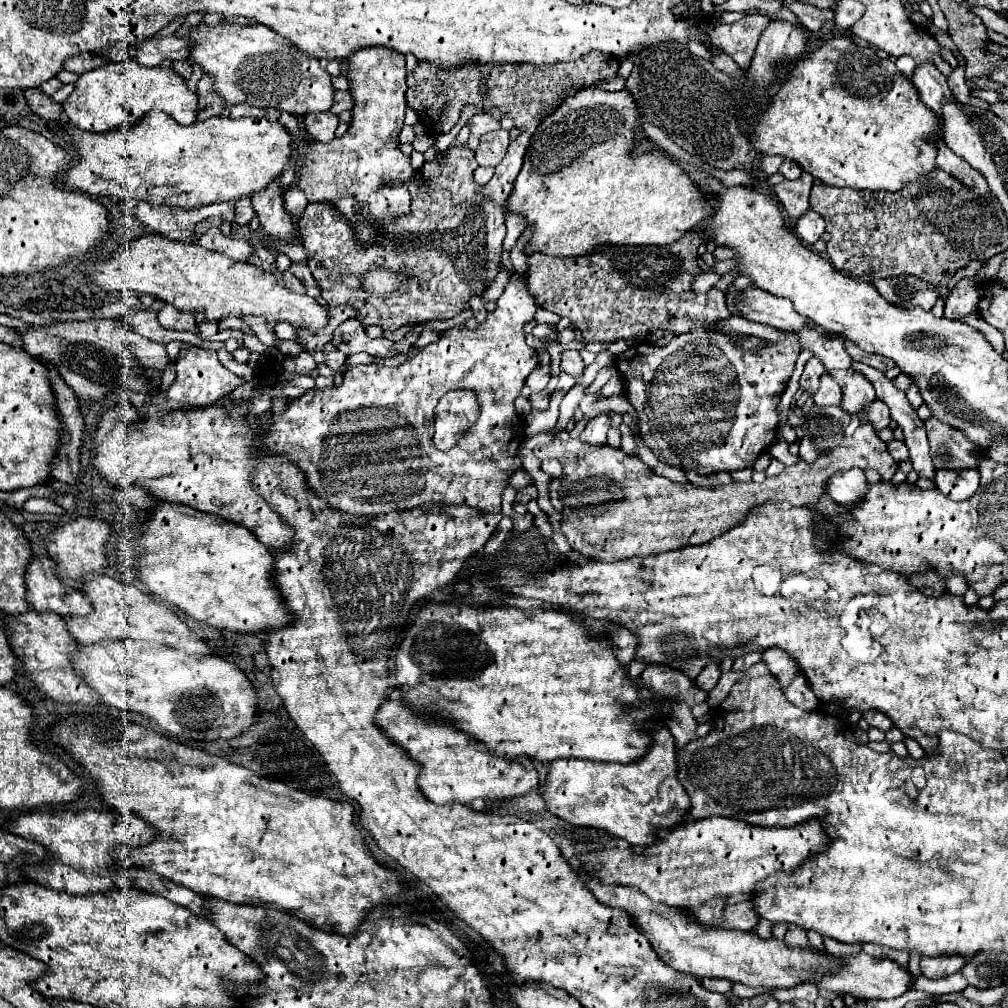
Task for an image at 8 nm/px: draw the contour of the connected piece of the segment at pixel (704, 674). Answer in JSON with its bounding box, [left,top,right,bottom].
[695,659,721,691]

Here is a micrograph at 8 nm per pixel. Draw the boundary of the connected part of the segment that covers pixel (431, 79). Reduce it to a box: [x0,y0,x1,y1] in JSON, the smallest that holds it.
[407,61,485,133]

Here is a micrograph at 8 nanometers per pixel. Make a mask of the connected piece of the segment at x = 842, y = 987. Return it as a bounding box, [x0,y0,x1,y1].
[817,953,913,999]

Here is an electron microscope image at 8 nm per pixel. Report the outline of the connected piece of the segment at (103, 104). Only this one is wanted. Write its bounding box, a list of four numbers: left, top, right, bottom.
[63,59,197,133]

